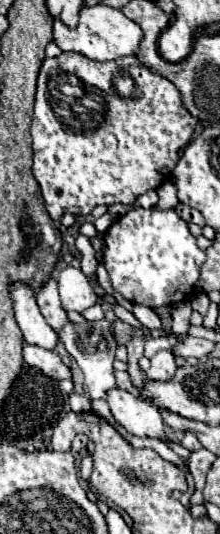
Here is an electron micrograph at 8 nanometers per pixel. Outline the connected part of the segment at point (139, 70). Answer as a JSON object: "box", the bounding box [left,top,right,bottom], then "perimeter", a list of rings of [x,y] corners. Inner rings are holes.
{"box":[31,51,197,221],"perimeter":[[[69,51],[69,53],[61,53],[59,57],[53,57],[53,59],[45,59],[43,61],[43,65],[41,65],[41,69],[39,69],[39,79],[37,79],[37,95],[35,95],[35,113],[33,113],[33,123],[31,123],[31,135],[33,135],[33,175],[35,175],[35,179],[37,179],[37,183],[39,183],[39,187],[41,187],[41,193],[43,193],[43,201],[45,201],[45,207],[47,207],[47,211],[49,211],[49,215],[51,215],[51,219],[53,221],[59,221],[61,219],[61,215],[63,213],[73,213],[73,215],[89,215],[91,213],[91,209],[95,207],[95,205],[113,205],[113,203],[123,203],[123,205],[133,205],[135,203],[135,199],[139,197],[139,195],[143,195],[143,193],[147,193],[147,191],[155,191],[163,181],[167,181],[169,177],[171,177],[171,171],[173,171],[173,167],[175,167],[175,163],[177,163],[177,159],[179,159],[179,151],[181,151],[181,147],[185,147],[187,143],[189,143],[189,139],[193,137],[193,131],[195,131],[195,125],[197,125],[197,119],[187,111],[187,107],[185,107],[185,103],[183,103],[183,99],[181,99],[181,93],[179,93],[179,89],[169,81],[169,79],[165,79],[165,77],[161,77],[161,75],[157,75],[157,73],[153,73],[149,67],[145,67],[145,65],[131,65],[133,61],[137,61],[137,59],[133,59],[133,57],[121,57],[121,59],[117,59],[117,61],[103,61],[103,63],[99,63],[99,61],[93,61],[93,59],[87,59],[85,55],[79,55],[79,53],[73,53],[73,51]],[[117,79],[129,79],[133,85],[131,85],[131,89],[129,89],[129,93],[121,93],[121,91],[117,91]]]}

